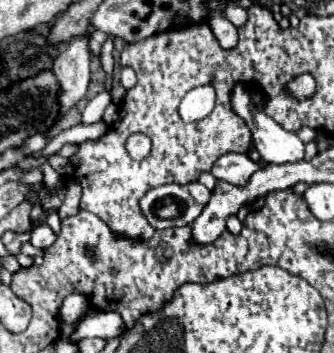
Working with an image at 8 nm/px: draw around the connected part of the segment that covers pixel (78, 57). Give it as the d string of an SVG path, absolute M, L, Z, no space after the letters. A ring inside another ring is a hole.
M90 34L76 36L70 40L68 48L58 54L54 60L54 74L62 86L60 94L60 116L64 116L78 100L86 94L88 82L90 82Z

